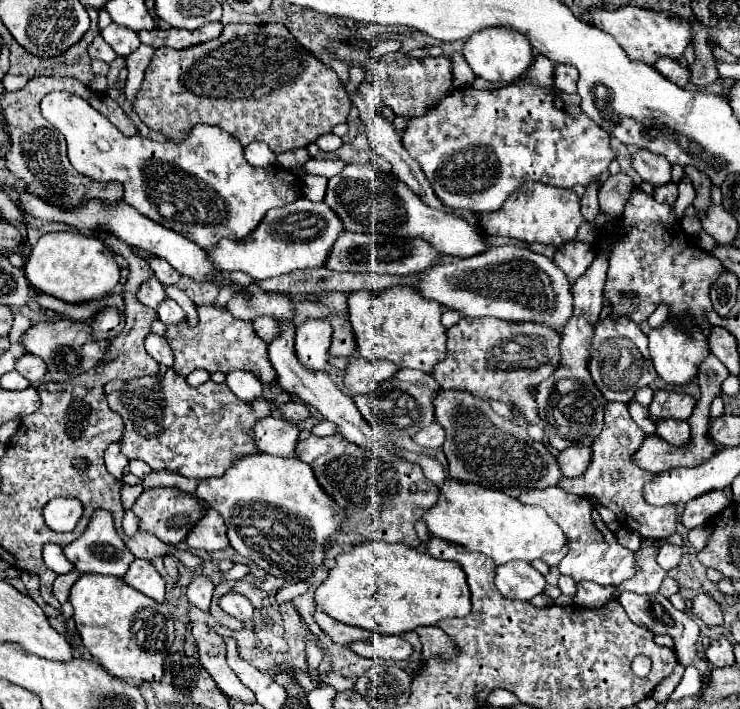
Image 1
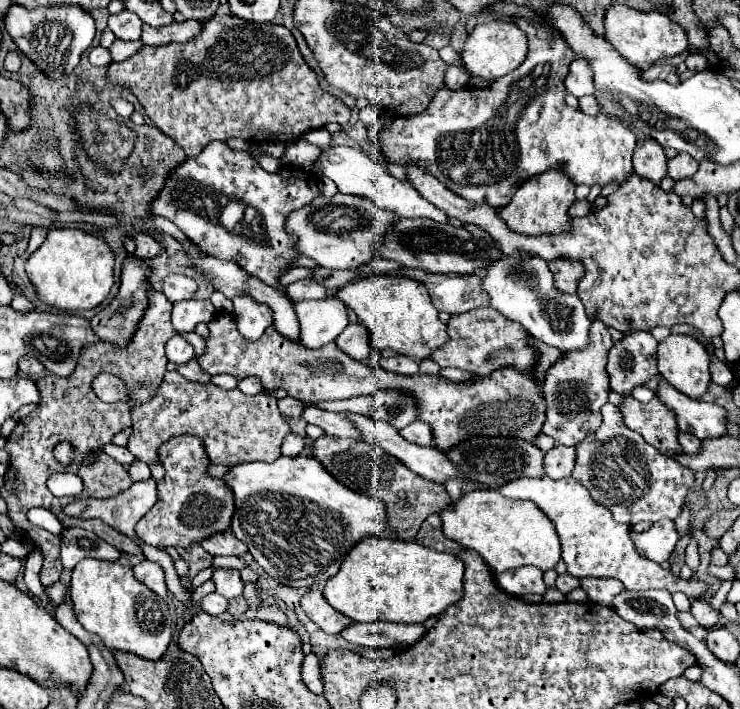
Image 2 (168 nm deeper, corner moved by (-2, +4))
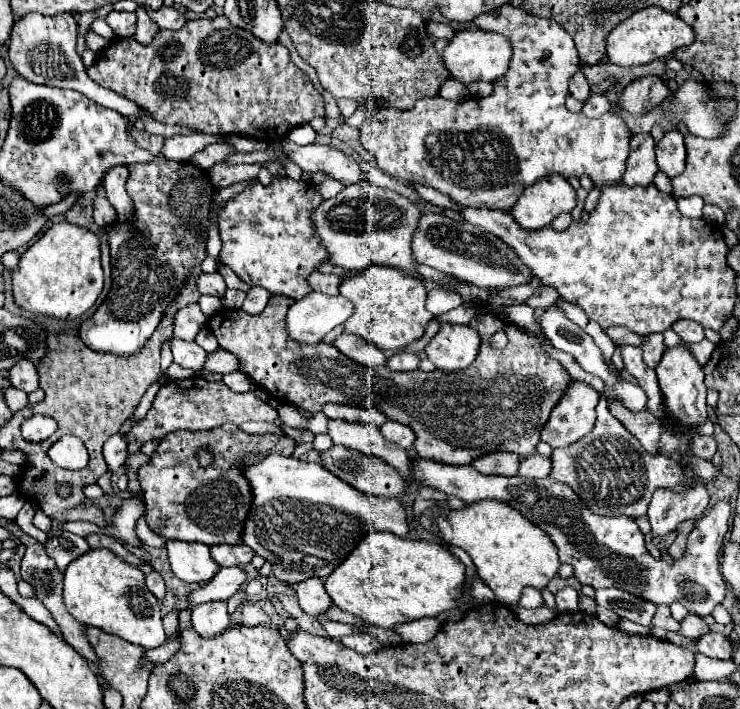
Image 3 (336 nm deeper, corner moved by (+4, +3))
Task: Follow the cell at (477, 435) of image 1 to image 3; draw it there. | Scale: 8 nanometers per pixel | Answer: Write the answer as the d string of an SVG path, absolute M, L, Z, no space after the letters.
M503 453L503 457L487 457L483 463L473 461L473 467L483 473L483 475L515 475L517 473L517 463L521 459L515 453Z

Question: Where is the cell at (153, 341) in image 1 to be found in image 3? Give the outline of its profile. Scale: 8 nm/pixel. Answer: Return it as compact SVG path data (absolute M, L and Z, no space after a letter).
M173 339L171 351L173 351L175 363L179 363L181 367L193 369L193 371L203 369L203 365L207 361L207 351L201 349L197 343L187 343L187 341L181 341L181 339Z

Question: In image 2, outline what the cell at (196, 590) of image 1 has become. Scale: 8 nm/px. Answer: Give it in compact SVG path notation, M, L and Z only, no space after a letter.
M213 592L213 594L209 594L201 600L201 608L211 616L223 616L225 610L227 610L227 602L223 600L223 596Z

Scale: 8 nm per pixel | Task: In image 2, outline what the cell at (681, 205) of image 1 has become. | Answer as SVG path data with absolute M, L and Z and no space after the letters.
M677 154L673 160L669 160L669 176L673 180L683 180L683 178L691 178L697 172L699 164L687 156L687 154Z

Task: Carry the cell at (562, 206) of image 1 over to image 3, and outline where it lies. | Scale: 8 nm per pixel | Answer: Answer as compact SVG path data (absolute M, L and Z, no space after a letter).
M553 175L525 189L511 213L523 229L541 229L551 225L557 215L571 213L575 205L577 191L565 177Z

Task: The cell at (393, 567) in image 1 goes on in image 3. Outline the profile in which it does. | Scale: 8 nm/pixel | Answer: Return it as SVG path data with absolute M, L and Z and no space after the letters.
M373 531L327 577L325 589L333 599L333 603L343 611L357 615L371 625L393 629L393 625L417 621L423 617L437 617L443 611L459 607L463 581L465 581L465 565L447 547L421 539L401 539L389 531Z

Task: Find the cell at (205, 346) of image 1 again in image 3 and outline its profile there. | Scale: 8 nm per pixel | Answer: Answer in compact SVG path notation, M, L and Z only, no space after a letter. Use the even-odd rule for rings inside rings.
M271 295L267 307L259 315L249 315L243 309L239 311L223 309L221 313L215 313L209 319L209 329L217 337L221 349L239 357L241 371L249 375L257 385L265 387L277 399L283 399L297 407L305 407L313 413L319 413L325 403L343 403L383 411L383 415L387 415L389 419L413 429L417 437L413 449L423 459L447 465L471 465L471 461L475 461L477 457L495 451L517 453L521 459L525 459L535 451L543 425L547 423L553 407L559 403L559 399L563 397L565 389L571 383L571 375L565 371L565 367L545 353L541 339L521 331L517 325L505 323L497 315L483 311L481 303L477 303L477 315L469 323L469 327L473 327L481 337L481 349L471 367L453 373L445 371L425 373L419 369L409 373L397 373L385 365L373 369L357 365L355 361L347 359L343 353L339 353L333 345L327 343L295 345L295 341L289 341L285 337L285 313L293 303L295 299L287 295ZM497 331L507 333L509 343L505 349L489 347L489 339Z

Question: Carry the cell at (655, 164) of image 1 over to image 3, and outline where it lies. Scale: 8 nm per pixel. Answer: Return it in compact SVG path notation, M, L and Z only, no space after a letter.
M635 133L629 143L627 169L623 173L623 183L629 187L653 183L655 173L659 171L655 163L655 141L651 133Z

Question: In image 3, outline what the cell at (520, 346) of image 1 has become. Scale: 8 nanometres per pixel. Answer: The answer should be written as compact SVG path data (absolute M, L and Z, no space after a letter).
M441 323L437 335L425 347L425 353L437 369L457 371L467 369L475 361L479 345L481 339L475 329L469 329L469 325Z

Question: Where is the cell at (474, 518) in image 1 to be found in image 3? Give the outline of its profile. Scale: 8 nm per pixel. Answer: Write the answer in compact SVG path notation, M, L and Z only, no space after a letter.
M481 501L481 505L467 505L461 511L447 511L439 515L437 525L445 543L469 553L479 577L505 605L517 603L525 587L545 589L559 571L557 547L549 535L501 501Z

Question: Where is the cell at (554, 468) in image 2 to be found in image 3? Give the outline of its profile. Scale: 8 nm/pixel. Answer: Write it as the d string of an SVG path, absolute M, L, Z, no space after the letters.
M539 453L527 457L521 461L517 475L527 479L543 479L549 475L549 457L543 457Z

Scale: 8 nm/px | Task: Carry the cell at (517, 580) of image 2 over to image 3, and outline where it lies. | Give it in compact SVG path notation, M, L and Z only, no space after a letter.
M525 589L525 591L521 593L521 599L519 599L517 605L519 605L519 607L525 607L525 609L537 609L537 607L545 605L545 601L543 601L543 597L541 597L539 591L535 591L535 589Z

